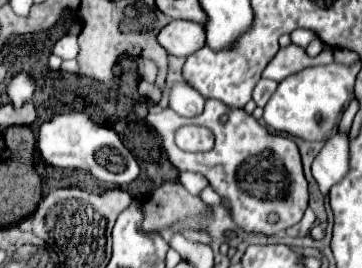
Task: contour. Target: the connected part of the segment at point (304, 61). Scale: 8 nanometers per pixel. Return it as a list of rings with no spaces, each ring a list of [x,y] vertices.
[[[289,44],[287,48],[281,48],[275,58],[267,64],[263,78],[281,82],[291,74],[301,72],[303,68],[309,68],[314,65],[327,65],[334,62],[332,50],[323,50],[317,57],[307,56],[307,52],[295,44]]]

